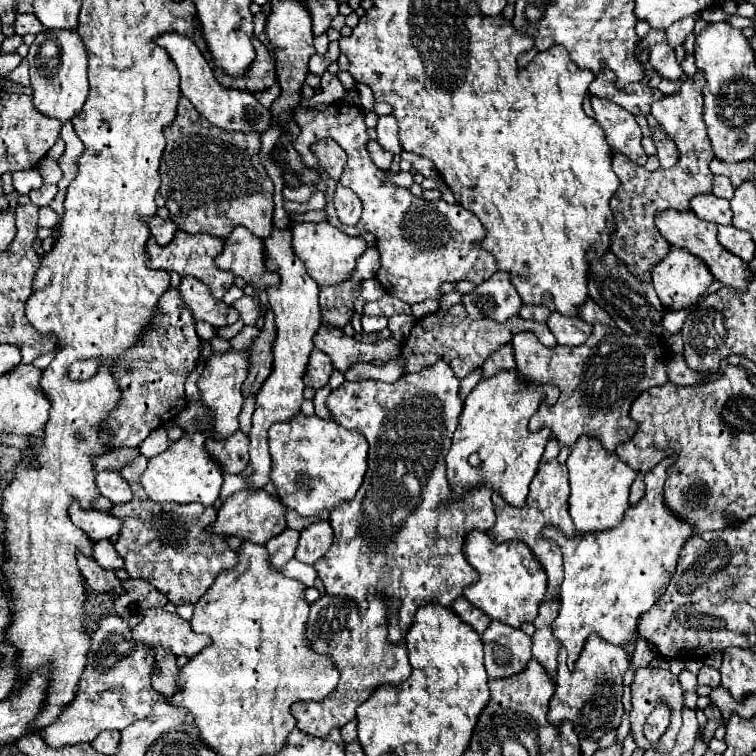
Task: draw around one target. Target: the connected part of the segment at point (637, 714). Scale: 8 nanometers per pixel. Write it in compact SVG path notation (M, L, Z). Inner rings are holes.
M642 667L636 671L636 677L632 681L632 711L630 711L630 723L632 723L632 733L634 733L634 739L636 739L636 745L640 749L650 749L652 745L648 743L648 739L644 737L642 733L642 727L648 719L648 715L652 713L652 709L658 705L658 703L666 703L670 707L670 727L666 729L666 735L662 735L660 743L674 743L676 741L676 735L682 727L682 707L684 707L684 699L682 699L682 687L678 683L678 677L672 675L668 669L660 669L660 667Z

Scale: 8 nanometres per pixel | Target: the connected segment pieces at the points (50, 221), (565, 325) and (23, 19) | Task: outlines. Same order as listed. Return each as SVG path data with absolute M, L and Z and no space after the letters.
M40 207L40 227L54 227L58 221L58 215L50 207Z
M558 311L550 313L546 325L550 327L550 331L554 333L560 345L570 345L570 347L582 345L592 331L592 325L588 325L580 317L566 317L566 315L560 315Z
M18 13L16 15L16 21L14 21L14 31L16 35L26 35L26 33L32 33L32 35L38 35L38 31L42 31L42 23L38 23L38 17L36 15L24 15L24 13Z

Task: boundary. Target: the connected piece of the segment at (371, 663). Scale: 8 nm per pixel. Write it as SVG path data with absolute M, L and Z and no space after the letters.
M324 595L310 605L310 619L306 635L314 651L330 655L340 671L338 687L326 695L322 701L298 701L292 705L292 715L296 727L318 737L326 737L332 727L342 727L356 717L356 707L368 699L374 689L382 683L396 683L410 677L412 667L408 661L406 643L402 638L398 643L388 641L388 617L400 607L398 599L386 599L372 595L366 611L358 611L356 601L340 595Z

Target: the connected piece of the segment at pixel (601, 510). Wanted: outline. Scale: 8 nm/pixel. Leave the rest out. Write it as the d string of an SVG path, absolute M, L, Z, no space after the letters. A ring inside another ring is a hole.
M582 435L578 443L572 445L572 453L566 461L570 471L570 515L576 525L576 533L598 533L620 523L624 511L628 509L630 485L636 479L636 471L624 463L616 453L608 453L602 443L594 437Z

